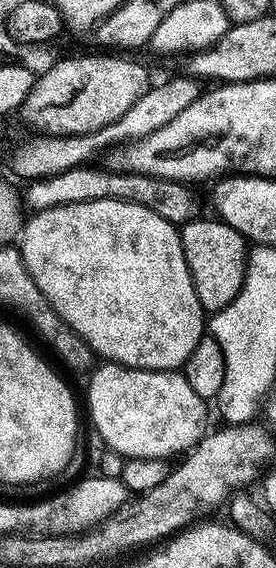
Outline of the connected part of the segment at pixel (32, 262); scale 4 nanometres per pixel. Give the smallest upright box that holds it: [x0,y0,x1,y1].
[18,199,206,371]

